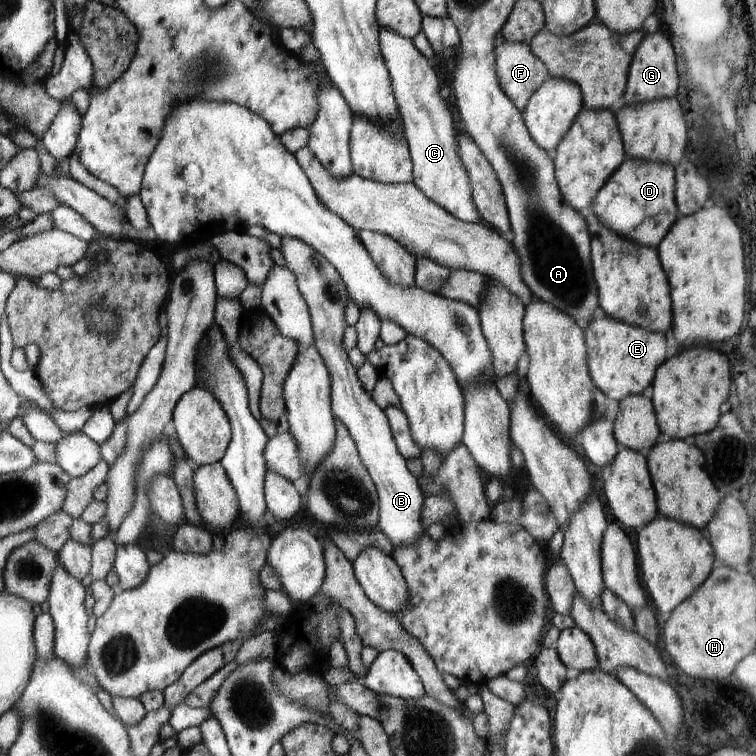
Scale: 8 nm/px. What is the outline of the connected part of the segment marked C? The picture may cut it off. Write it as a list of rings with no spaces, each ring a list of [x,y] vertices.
[[[380,27],[380,50],[392,80],[392,92],[396,96],[398,112],[402,116],[404,136],[412,161],[413,183],[426,198],[440,205],[440,208],[466,223],[480,223],[472,200],[472,188],[468,174],[458,158],[456,129],[452,122],[449,102],[442,98],[437,74],[428,59],[418,52],[413,40],[402,38],[395,32]]]

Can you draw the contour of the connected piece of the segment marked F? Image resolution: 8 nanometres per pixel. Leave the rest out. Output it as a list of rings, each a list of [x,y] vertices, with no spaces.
[[[496,42],[496,74],[504,94],[520,109],[548,78],[546,65],[532,52],[529,43]]]

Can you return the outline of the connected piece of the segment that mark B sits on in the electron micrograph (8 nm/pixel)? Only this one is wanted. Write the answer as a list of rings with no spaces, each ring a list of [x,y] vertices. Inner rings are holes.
[[[284,236],[281,253],[308,305],[314,329],[314,346],[330,373],[332,412],[346,425],[355,442],[360,460],[375,484],[379,496],[377,525],[392,542],[393,548],[404,544],[414,546],[422,532],[425,532],[422,528],[425,496],[417,478],[406,467],[407,460],[398,452],[386,414],[372,400],[371,394],[362,388],[356,368],[350,364],[348,352],[344,350],[344,328],[348,328],[345,307],[349,299],[346,285],[336,267],[302,240]]]

